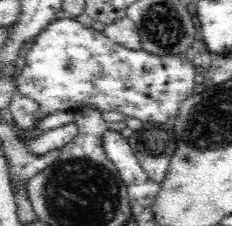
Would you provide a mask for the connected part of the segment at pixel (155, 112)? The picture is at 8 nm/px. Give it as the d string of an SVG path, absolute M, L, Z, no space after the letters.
M58 19L48 26L32 45L26 56L26 66L17 79L18 90L38 103L34 121L41 121L56 111L82 110L92 106L100 112L120 111L125 117L136 117L143 123L166 123L174 120L186 99L194 94L196 68L185 53L153 55L148 51L128 50L108 38L103 32L83 27L75 19Z

